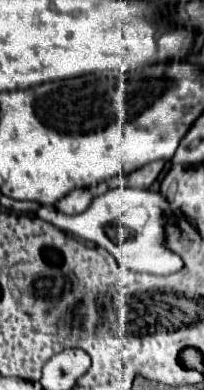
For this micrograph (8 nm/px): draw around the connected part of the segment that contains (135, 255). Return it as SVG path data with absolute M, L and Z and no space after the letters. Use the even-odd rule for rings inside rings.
M115 188L107 190L101 196L95 196L89 204L89 208L81 214L67 216L61 214L53 206L41 206L39 216L59 226L63 232L71 232L83 240L89 240L97 244L99 248L105 248L115 256L119 266L133 270L133 272L145 272L155 276L169 276L173 272L179 272L183 268L183 260L179 254L171 252L165 246L165 212L169 204L159 192L151 190L139 190L139 188Z

